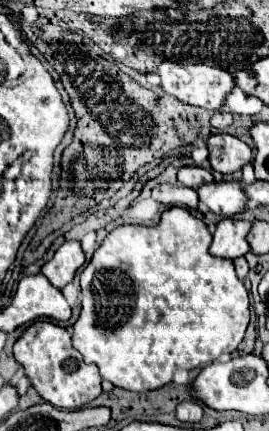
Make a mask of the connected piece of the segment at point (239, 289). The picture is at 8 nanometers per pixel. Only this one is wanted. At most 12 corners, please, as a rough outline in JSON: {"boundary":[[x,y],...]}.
{"boundary":[[184,208],[114,228],[72,346],[130,392],[238,348],[250,298]]}

